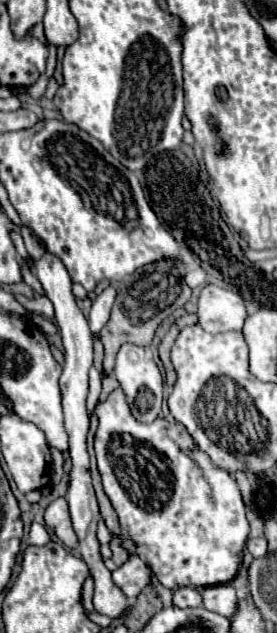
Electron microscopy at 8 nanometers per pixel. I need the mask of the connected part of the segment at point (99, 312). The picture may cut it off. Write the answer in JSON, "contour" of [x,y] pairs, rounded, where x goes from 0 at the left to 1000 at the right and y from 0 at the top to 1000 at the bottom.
{"contour":[[[394,453],[379,457],[343,476],[336,476],[336,485],[329,485],[329,498],[321,498],[321,517],[329,517],[329,526],[343,532],[357,532],[357,523],[379,517],[379,510],[394,507],[394,491],[401,491],[401,482],[415,476],[415,453]]]}

